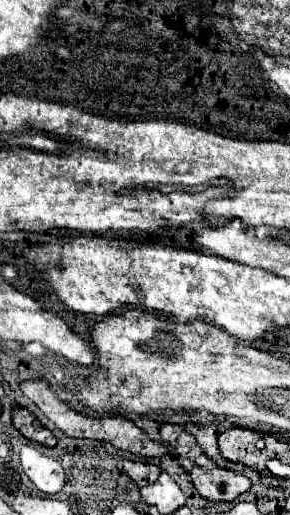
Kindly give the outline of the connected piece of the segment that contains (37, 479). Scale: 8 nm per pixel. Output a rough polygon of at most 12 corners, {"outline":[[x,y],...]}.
{"outline":[[33,446],[19,452],[29,480],[43,494],[63,490],[67,478],[61,462]]}

